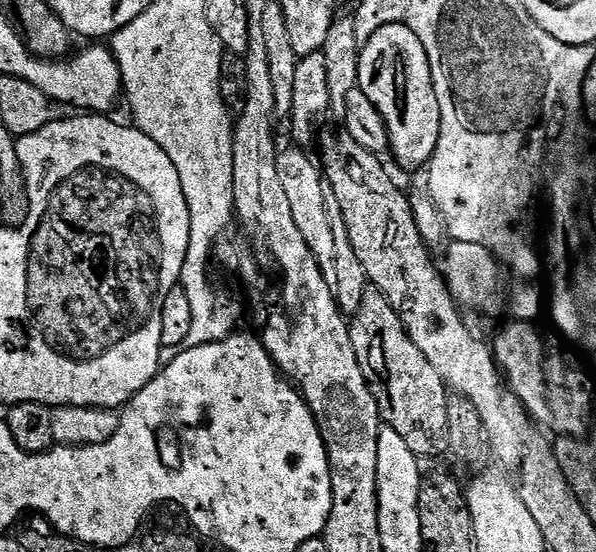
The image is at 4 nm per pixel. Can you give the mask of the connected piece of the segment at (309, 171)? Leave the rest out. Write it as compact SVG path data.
M288 145L285 151L284 148L277 150L278 182L282 184L282 190L286 193L294 217L294 225L298 225L298 233L302 233L302 241L306 241L306 245L312 256L316 258L317 264L322 269L328 269L336 260L334 241L338 235L337 232L332 232L332 219L328 216L329 204L326 200L326 187L322 180L321 168L317 166L314 159L314 164L312 164L311 157L304 151L307 150L296 145Z

